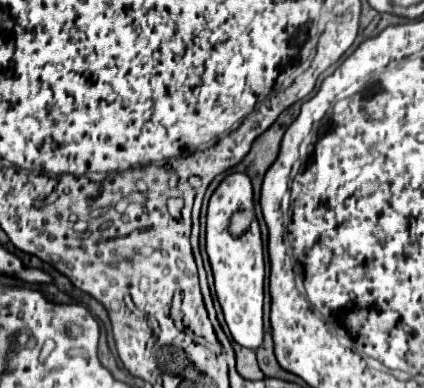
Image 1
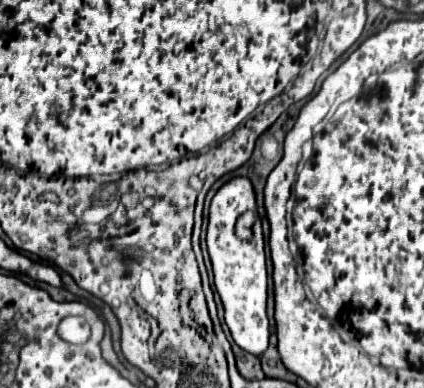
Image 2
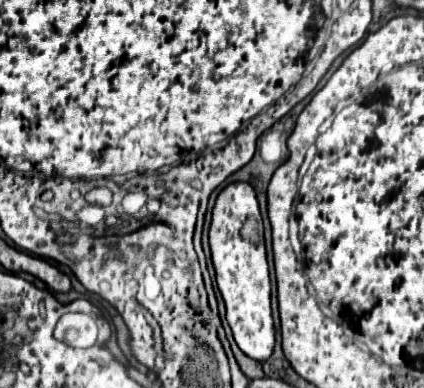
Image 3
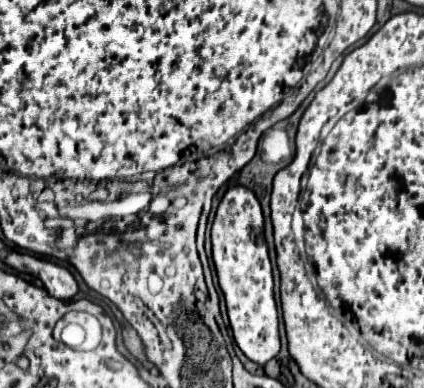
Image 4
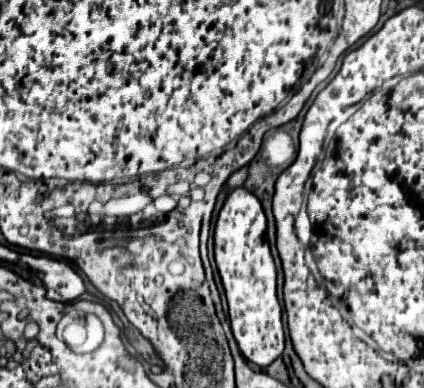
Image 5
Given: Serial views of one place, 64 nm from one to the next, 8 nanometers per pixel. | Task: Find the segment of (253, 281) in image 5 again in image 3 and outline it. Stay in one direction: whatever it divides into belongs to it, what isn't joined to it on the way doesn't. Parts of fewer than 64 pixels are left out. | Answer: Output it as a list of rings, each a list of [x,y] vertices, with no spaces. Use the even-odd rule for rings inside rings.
[[[246,182],[228,184],[216,198],[216,206],[212,210],[210,224],[210,252],[216,268],[216,284],[226,302],[226,320],[232,328],[234,340],[238,348],[258,360],[264,362],[272,356],[276,346],[274,318],[270,306],[270,270],[266,260],[266,247],[263,240],[263,225],[259,224],[261,241],[258,244],[246,242],[240,236],[240,228],[248,216],[256,216],[260,220],[260,208],[254,194],[254,188]]]

